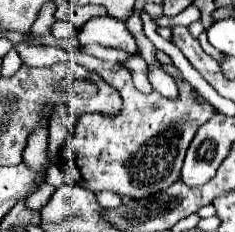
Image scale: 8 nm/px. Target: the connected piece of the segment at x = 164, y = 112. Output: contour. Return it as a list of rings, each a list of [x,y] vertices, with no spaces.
[[[73,52],[73,60],[85,66],[89,72],[97,72],[107,84],[111,84],[111,88],[119,92],[123,100],[117,114],[105,116],[101,112],[91,112],[77,120],[69,144],[75,152],[75,164],[83,178],[79,186],[93,194],[107,190],[119,196],[125,194],[133,200],[157,194],[159,190],[171,186],[179,178],[185,152],[197,128],[215,114],[215,108],[197,98],[195,90],[181,78],[181,72],[173,64],[161,66],[179,88],[177,98],[167,100],[155,90],[151,94],[139,92],[133,84],[133,74],[125,64],[105,62],[83,52]]]

